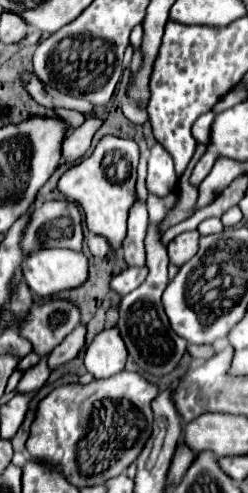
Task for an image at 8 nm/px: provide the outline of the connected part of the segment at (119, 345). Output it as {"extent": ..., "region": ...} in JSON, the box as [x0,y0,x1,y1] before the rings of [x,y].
{"extent":[84,328,128,378],"region":[[[104,328],[90,342],[84,356],[84,366],[94,374],[94,378],[108,378],[124,370],[126,356],[128,352],[118,328]]]}

